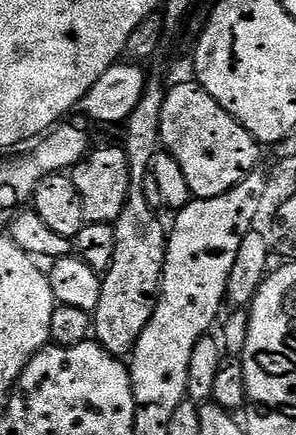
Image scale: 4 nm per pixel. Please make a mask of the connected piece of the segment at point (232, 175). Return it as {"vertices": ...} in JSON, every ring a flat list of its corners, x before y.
{"vertices":[[194,79,180,85,172,84,166,90,164,106,161,107,159,139,162,148,177,159,177,167,181,167,181,175,185,175,191,196,195,199,225,195,225,191,237,187,237,183,260,168,259,142]]}

